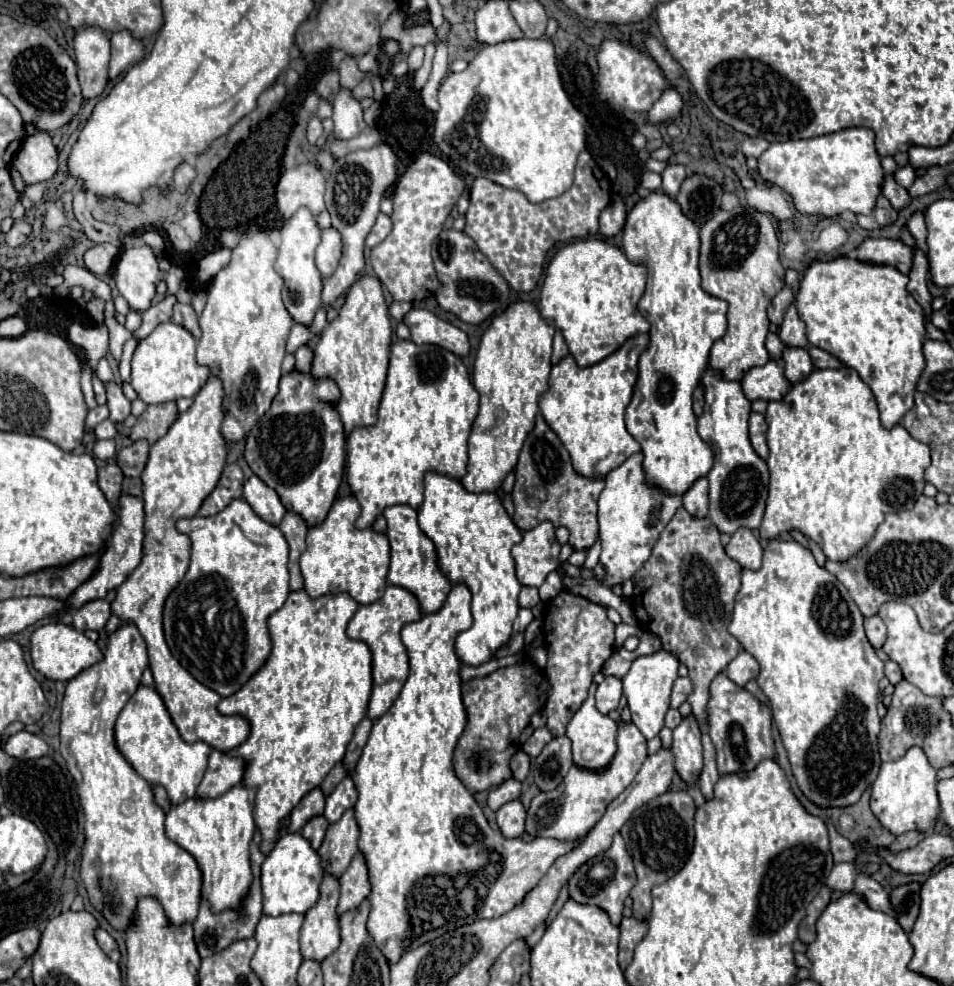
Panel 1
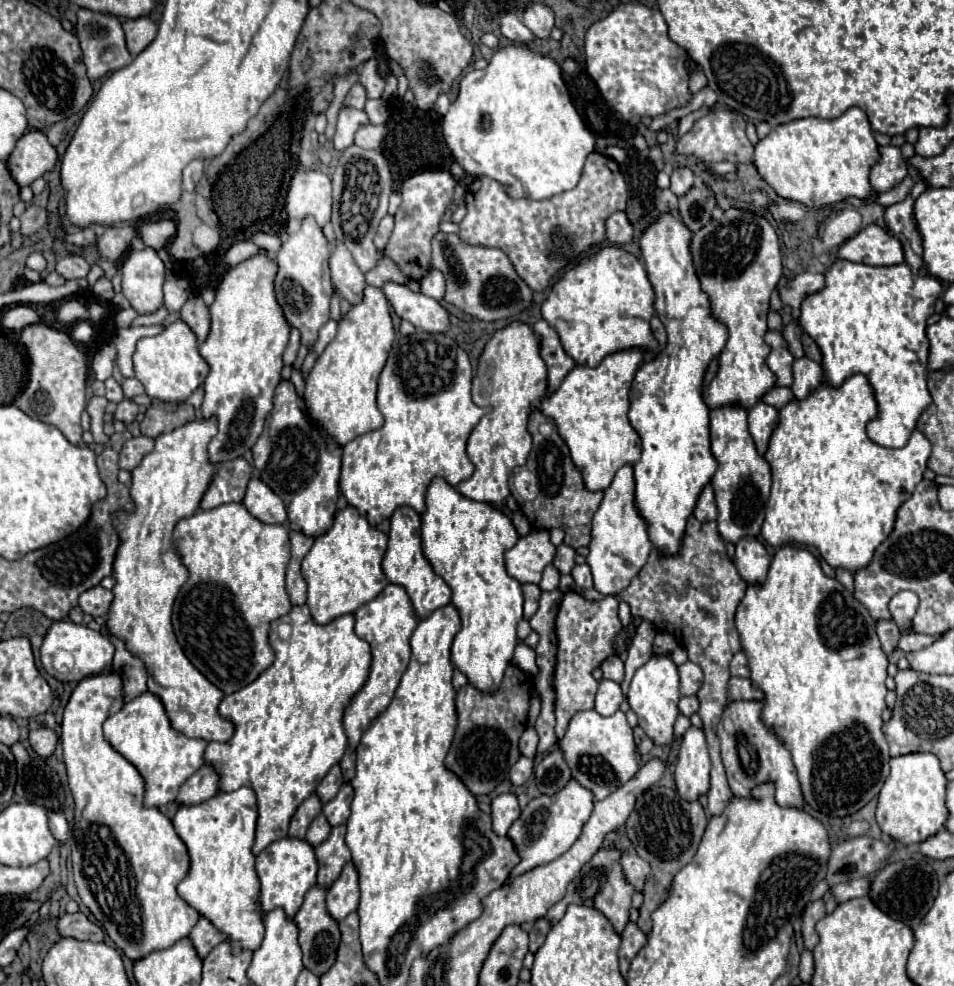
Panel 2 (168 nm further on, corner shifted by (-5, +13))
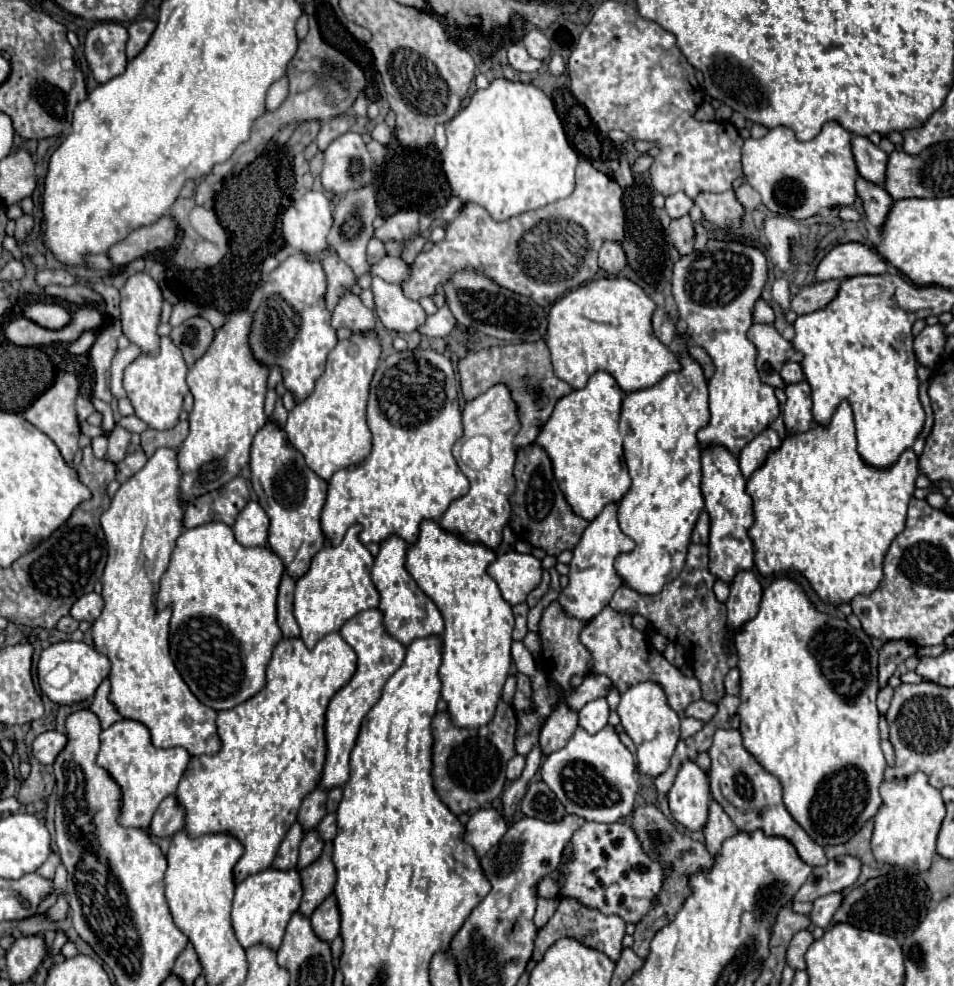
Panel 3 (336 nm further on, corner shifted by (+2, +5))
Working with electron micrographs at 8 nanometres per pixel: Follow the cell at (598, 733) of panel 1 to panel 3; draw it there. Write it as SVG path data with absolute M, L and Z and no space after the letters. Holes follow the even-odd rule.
M605 726L597 734L587 734L585 730L577 728L571 740L565 744L565 748L545 758L541 766L541 778L555 792L555 796L561 800L561 804L565 806L569 814L575 814L593 822L617 822L623 816L629 816L633 812L635 794L639 790L637 772L635 772L635 756L623 746L613 726Z

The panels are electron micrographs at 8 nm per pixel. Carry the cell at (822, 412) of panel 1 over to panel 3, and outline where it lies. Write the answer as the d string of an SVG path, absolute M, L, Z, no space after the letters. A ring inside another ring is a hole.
M841 402L841 406L837 408L837 412L831 418L831 424L827 428L823 426L815 426L805 434L795 434L783 440L781 448L771 452L767 462L763 464L763 468L759 468L749 480L747 480L747 494L753 498L753 526L749 528L749 538L753 542L753 552L755 552L755 568L763 578L773 578L773 576L785 576L785 574L803 574L811 588L815 590L815 594L823 600L829 602L833 606L839 604L849 604L857 594L871 594L879 588L881 580L883 580L883 558L893 542L893 538L905 528L905 514L907 514L907 504L911 500L911 494L915 490L915 480L919 476L919 466L917 466L917 456L915 452L909 448L901 454L899 462L887 470L879 470L873 466L867 466L863 462L863 458L857 452L857 442L855 442L855 424L853 424L853 412L851 406L847 402Z

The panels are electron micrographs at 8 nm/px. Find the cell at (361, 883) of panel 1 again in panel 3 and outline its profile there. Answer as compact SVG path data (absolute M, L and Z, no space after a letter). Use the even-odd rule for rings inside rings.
M329 896L317 910L311 914L311 926L317 938L323 942L333 942L339 936L339 910L333 896Z

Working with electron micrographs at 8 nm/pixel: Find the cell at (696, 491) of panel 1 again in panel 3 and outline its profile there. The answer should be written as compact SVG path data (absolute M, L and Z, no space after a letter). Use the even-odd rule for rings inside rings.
M703 510L701 516L699 516L699 520L697 520L697 526L695 526L695 530L693 530L691 542L693 542L693 544L707 544L707 540L709 540L709 516L707 516L707 512Z

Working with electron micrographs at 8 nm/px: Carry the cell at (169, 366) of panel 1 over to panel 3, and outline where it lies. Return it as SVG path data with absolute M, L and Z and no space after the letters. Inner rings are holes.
M169 336L161 338L161 350L157 356L141 354L135 362L125 368L123 386L129 402L135 408L135 416L141 418L153 430L169 430L179 422L179 414L183 408L183 398L189 392L187 382L187 364L181 356L181 350L173 346Z

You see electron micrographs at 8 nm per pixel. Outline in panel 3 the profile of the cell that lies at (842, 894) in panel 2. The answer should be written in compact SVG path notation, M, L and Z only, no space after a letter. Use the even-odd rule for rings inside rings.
M839 892L835 894L827 894L827 896L821 896L813 902L813 910L809 912L809 920L815 924L815 926L821 926L821 928L827 928L837 906L841 904L843 896Z

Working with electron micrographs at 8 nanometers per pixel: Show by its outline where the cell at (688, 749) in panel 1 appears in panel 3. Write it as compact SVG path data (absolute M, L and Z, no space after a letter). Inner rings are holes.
M695 762L679 768L673 788L669 790L669 808L675 822L691 832L703 830L709 816L707 776Z

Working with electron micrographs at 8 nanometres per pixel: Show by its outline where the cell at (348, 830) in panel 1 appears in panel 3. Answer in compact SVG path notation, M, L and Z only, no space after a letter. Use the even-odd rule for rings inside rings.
M327 842L323 854L313 864L309 864L299 872L303 886L303 900L299 906L299 914L303 914L305 918L309 918L311 912L333 892L335 874L333 874L331 854L333 854L333 844Z

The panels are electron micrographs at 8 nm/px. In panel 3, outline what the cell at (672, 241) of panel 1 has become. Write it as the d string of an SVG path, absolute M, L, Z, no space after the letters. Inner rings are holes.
M685 352L681 358L681 372L667 374L653 388L631 392L623 398L623 412L619 428L623 434L623 454L631 476L631 488L619 502L617 518L623 534L627 534L637 548L623 552L615 560L615 572L623 584L639 594L659 594L681 572L689 548L693 526L703 510L701 494L701 450L697 446L697 432L707 426L707 382L701 366Z

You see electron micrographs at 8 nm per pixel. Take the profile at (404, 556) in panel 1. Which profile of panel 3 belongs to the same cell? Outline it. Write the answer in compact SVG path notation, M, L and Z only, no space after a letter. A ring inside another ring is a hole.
M389 536L381 544L381 550L375 558L371 580L381 596L379 610L383 614L383 626L387 634L393 636L397 642L401 642L403 646L409 646L417 638L443 634L443 618L437 606L433 604L433 600L421 592L421 588L415 584L411 574L405 570L405 552L407 552L407 544L399 536Z

